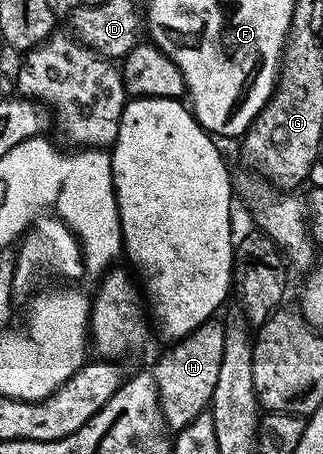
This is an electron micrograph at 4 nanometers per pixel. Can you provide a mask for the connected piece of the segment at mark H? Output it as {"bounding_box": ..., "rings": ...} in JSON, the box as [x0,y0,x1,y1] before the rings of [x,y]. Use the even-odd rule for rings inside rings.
{"bounding_box":[150,320,225,431],"rings":[[[209,320],[194,328],[194,332],[185,338],[173,341],[169,345],[172,347],[157,360],[156,367],[151,367],[150,373],[160,388],[160,411],[164,414],[169,431],[181,430],[190,424],[190,420],[211,407],[214,384],[218,384],[218,368],[222,368],[222,347],[225,344],[223,321]]]}

